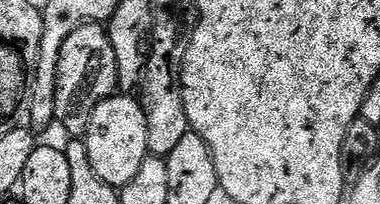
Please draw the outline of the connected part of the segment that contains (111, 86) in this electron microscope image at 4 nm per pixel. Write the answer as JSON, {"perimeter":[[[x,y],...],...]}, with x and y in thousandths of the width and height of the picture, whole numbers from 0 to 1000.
{"perimeter":[[[274,118],[211,123],[176,191],[155,270],[150,441],[145,446],[145,593],[174,632],[184,676],[221,676],[239,564],[261,505],[300,471],[308,436],[308,294],[292,230],[287,147]]]}

